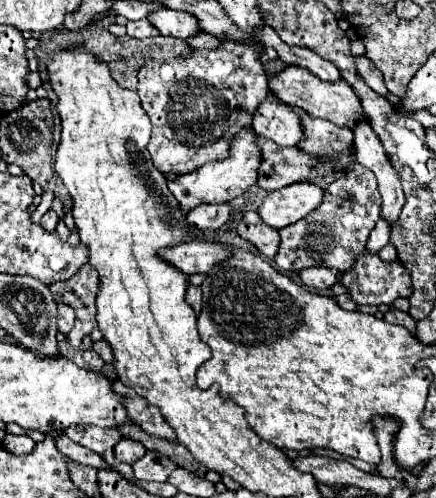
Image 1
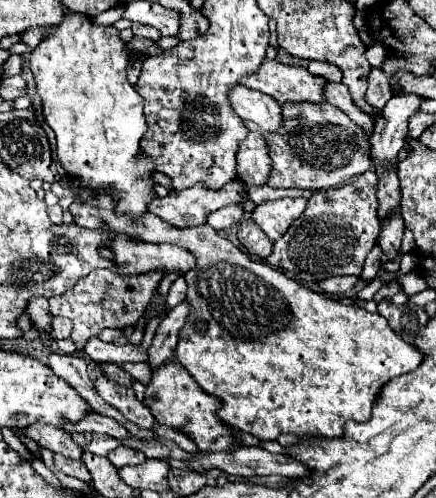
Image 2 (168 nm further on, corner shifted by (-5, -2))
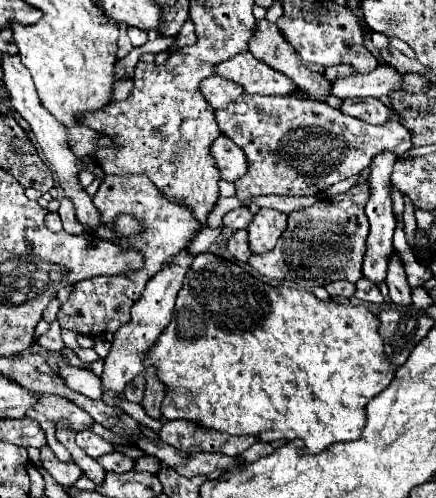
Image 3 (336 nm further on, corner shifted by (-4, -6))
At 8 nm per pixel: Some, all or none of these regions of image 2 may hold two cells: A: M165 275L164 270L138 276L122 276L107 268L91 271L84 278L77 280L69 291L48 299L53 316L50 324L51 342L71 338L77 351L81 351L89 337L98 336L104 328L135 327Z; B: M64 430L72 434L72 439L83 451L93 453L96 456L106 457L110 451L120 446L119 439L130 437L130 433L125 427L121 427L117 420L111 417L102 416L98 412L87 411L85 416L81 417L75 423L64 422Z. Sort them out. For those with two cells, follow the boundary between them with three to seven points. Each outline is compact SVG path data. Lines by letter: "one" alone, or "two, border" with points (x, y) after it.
A: two, border (53, 317), (61, 316), (69, 321), (72, 325), (70, 337)
B: two, border (72, 435), (75, 432), (94, 431), (106, 433), (118, 439)

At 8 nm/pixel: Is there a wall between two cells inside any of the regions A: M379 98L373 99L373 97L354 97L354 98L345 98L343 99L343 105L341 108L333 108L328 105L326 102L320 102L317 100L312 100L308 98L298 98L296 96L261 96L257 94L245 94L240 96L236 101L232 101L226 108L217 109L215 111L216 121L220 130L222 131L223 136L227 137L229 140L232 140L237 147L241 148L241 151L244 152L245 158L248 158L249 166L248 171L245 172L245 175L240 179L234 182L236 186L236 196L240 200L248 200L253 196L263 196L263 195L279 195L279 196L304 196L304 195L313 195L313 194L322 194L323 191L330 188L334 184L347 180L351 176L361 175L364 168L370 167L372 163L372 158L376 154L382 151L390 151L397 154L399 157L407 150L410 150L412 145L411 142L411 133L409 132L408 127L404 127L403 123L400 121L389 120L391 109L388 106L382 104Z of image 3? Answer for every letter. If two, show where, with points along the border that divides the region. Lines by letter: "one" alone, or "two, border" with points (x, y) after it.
A: two, border (339, 108), (344, 114), (364, 119), (369, 123), (384, 123), (388, 118)

